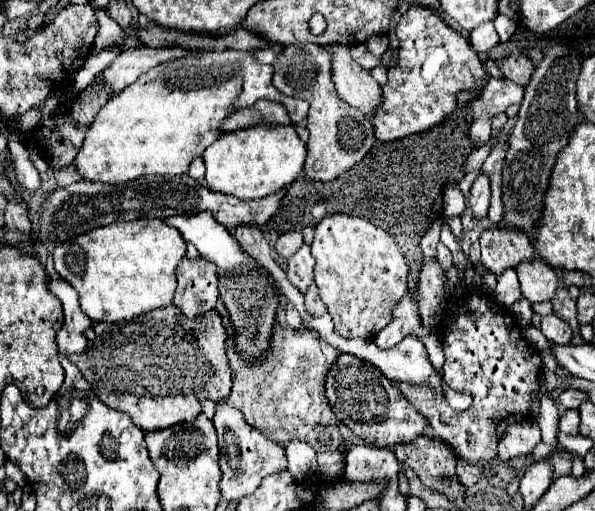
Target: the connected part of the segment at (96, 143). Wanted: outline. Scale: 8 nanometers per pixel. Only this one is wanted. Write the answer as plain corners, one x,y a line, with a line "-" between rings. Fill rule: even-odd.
236,49
206,51
198,57
192,55
180,57
162,63
158,67
152,67
146,75
138,77
138,81
134,81
130,87
126,87
118,95
112,95
108,103
100,109
100,113
86,131
84,145
78,149
78,155
74,157
72,163
72,167
76,167
74,173
80,175
84,181
100,181
108,185
128,183
144,175
182,175
188,171
190,161
202,157
204,149
220,137
222,119
236,109
254,105
258,99
270,99
282,103
288,109
292,123
300,123
308,113
308,103
282,95
272,85
272,73
274,73
272,65
258,63
252,51
236,51

